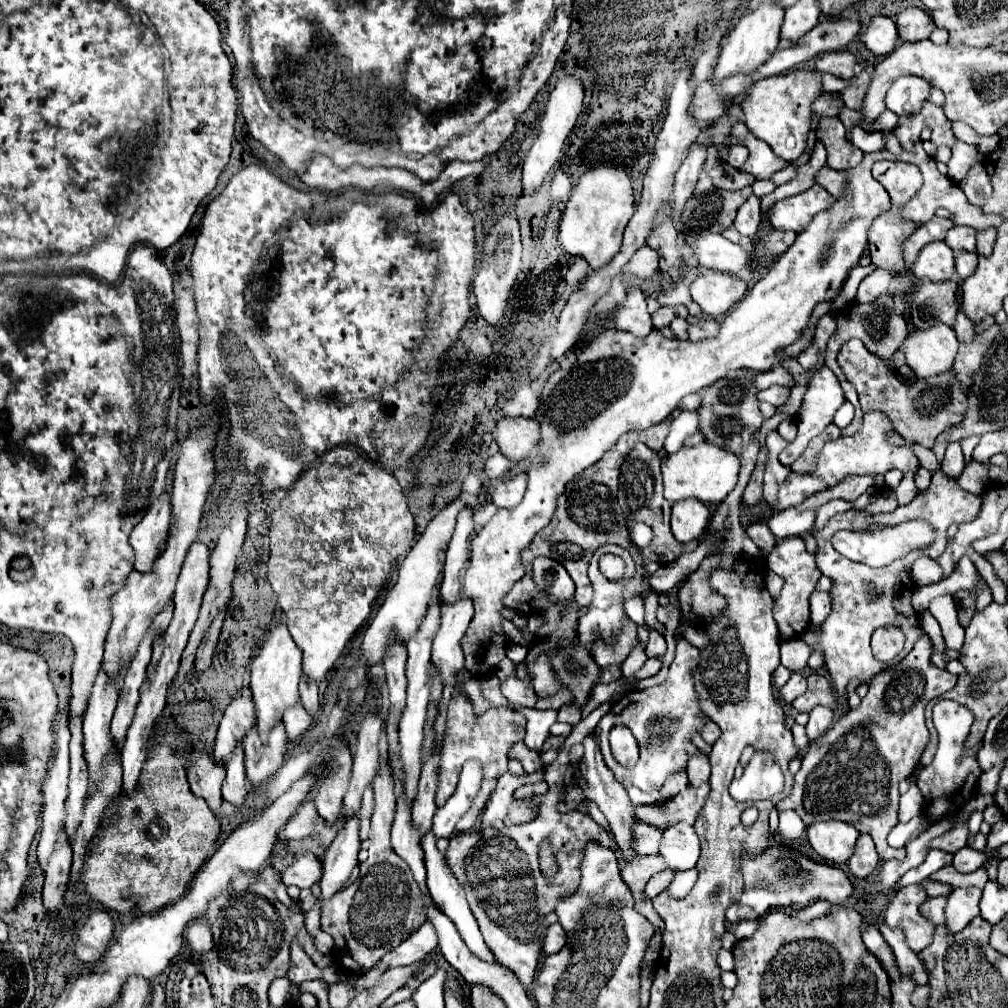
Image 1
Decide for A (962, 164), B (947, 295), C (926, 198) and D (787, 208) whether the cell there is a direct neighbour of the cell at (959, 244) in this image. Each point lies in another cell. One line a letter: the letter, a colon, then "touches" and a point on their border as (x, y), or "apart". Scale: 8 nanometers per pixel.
A: apart
B: apart
C: touches (967, 225)
D: apart

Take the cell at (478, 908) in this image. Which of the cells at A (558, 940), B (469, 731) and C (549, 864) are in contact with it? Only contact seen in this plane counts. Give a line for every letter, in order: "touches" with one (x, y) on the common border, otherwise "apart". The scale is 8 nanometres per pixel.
A: touches (543, 940)
B: touches (467, 831)
C: touches (550, 854)

